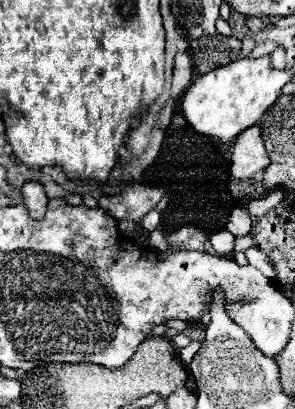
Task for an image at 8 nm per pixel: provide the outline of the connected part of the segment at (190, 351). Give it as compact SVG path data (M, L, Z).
M193 341L191 345L187 345L187 347L183 347L183 349L179 351L179 357L181 357L181 361L183 361L185 365L189 365L189 363L193 361L193 357L195 357L195 353L199 351L199 347L201 347L201 341Z

